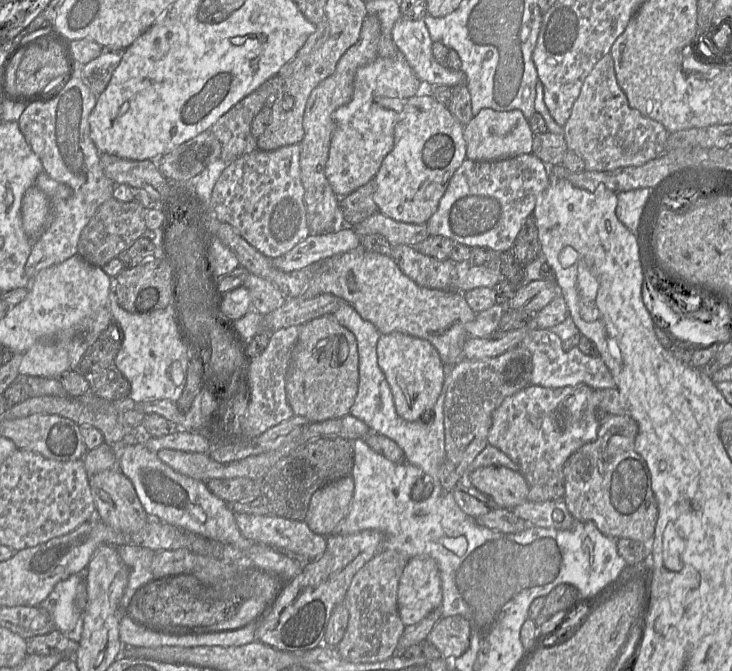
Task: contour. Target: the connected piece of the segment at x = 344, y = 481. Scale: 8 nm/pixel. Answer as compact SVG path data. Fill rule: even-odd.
M351 474L321 487L310 499L304 522L315 534L330 535L347 516L354 490Z

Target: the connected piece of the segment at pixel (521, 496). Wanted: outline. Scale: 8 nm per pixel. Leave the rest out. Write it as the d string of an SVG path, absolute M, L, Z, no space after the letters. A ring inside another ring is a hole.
M487 466L472 471L468 481L490 497L498 508L512 509L528 500L530 486L520 471Z

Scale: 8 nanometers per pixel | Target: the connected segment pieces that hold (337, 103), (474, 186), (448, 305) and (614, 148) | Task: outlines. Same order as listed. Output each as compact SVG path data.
M376 16L365 18L360 37L339 59L334 73L321 81L310 93L303 116L304 137L300 142L301 182L304 187L304 203L306 219L311 235L333 232L343 226L339 200L333 192L325 175L330 141L335 130L334 112L347 104L353 95L354 77L357 70L371 62L378 56L378 43L381 35L380 21Z
M533 154L497 161L465 159L449 181L435 213L426 222L430 236L444 236L457 244L489 248L496 253L510 251L526 219L532 215L538 196L549 186L547 165Z
M361 247L313 264L315 267L307 266L310 284L301 298L310 299L321 294L332 294L350 304L364 320L371 322L380 334L402 332L427 340L439 353L443 365L453 367L462 359L464 343L468 339L466 325L476 317L462 292L421 287L407 277L390 256L369 252Z
M610 54L602 57L586 77L563 129L567 149L583 159L585 170L597 172L644 165L666 151L668 138L660 123L630 108L618 85Z

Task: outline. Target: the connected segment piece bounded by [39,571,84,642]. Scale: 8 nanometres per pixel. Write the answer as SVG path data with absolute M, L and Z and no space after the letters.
M84 571L59 582L49 596L39 605L53 617L56 630L77 642L81 636L83 612L77 609L77 588L84 580Z

